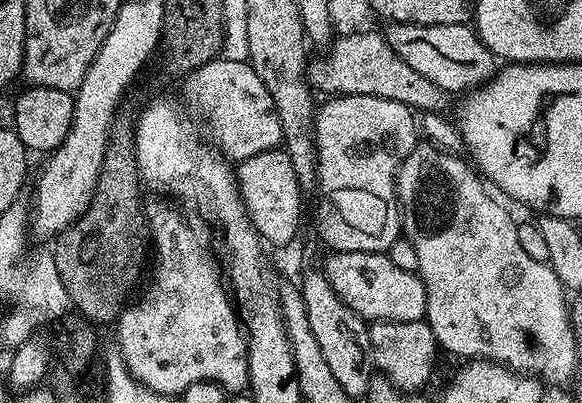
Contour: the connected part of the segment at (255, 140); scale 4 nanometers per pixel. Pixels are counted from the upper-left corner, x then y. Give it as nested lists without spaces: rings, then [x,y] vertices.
[[[220,56],[186,75],[184,82],[187,83],[183,86],[182,101],[186,109],[215,133],[210,145],[228,163],[244,162],[249,156],[276,149],[282,143],[283,129],[273,96],[269,96],[269,88],[261,84],[261,76],[257,76],[250,61],[238,62]]]

